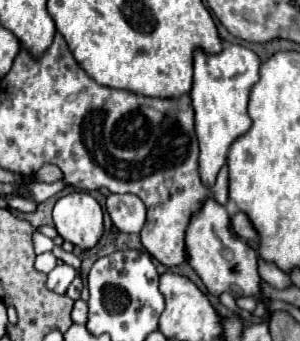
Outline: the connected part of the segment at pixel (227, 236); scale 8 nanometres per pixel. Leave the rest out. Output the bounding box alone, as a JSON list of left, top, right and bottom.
[185,198,267,316]

